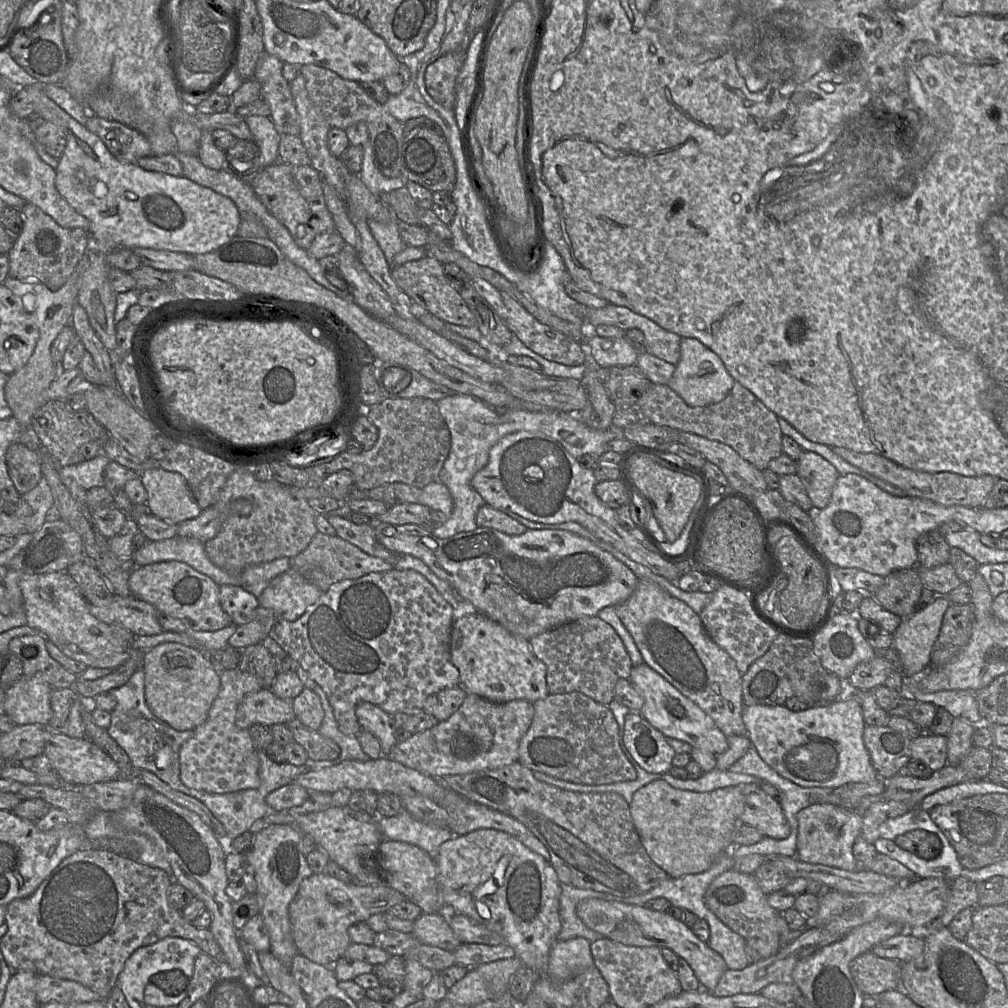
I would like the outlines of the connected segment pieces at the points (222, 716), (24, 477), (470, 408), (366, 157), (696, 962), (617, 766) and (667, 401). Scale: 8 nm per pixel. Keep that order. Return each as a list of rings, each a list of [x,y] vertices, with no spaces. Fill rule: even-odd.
[[[239,668],[223,670],[219,673],[220,691],[213,701],[206,721],[193,731],[193,736],[186,740],[179,751],[180,780],[185,786],[214,794],[225,794],[246,789],[255,789],[260,785],[259,767],[260,761],[257,755],[249,729],[236,726],[235,718],[239,704],[243,698],[253,692],[262,689],[257,678],[251,673],[241,671]]]
[[[17,441],[8,447],[6,463],[9,476],[20,495],[36,487],[43,476],[40,452],[22,442]]]
[[[457,393],[436,401],[436,404],[451,435],[450,451],[439,473],[439,481],[446,485],[453,499],[450,518],[432,529],[434,536],[439,539],[450,538],[461,532],[470,532],[478,527],[476,514],[485,501],[472,488],[470,482],[487,464],[490,449],[504,436],[519,431],[542,433],[559,442],[577,460],[586,454],[602,455],[608,451],[606,444],[609,441],[624,438],[623,429],[614,426],[603,430],[593,429],[582,422],[576,414],[553,409],[539,412],[508,409],[504,413],[498,413],[480,399]]]
[[[370,140],[363,147],[363,159],[359,177],[367,189],[375,196],[380,197],[398,188],[406,187],[404,177],[387,178],[375,166]]]
[[[597,898],[584,899],[578,903],[576,914],[591,930],[604,938],[626,946],[659,947],[672,950],[679,958],[687,961],[703,990],[712,993],[727,965],[720,954],[702,942],[682,921],[667,915],[666,912],[650,910],[644,906],[630,905],[617,901]]]
[[[581,692],[551,695],[533,704],[534,715],[531,725],[521,738],[518,761],[531,771],[584,785],[605,785],[616,782],[634,781],[637,773],[623,753],[619,744],[619,726],[609,706],[595,702]]]
[[[735,380],[729,394],[722,401],[702,407],[688,405],[668,385],[650,384],[634,405],[640,412],[642,419],[663,427],[670,427],[679,431],[693,433],[710,440],[724,443],[733,448],[743,459],[763,471],[769,462],[780,456],[782,451],[783,433],[777,415],[769,410],[752,392]]]

